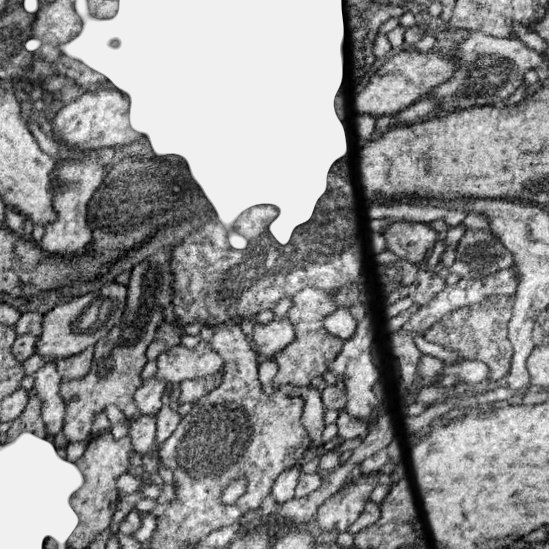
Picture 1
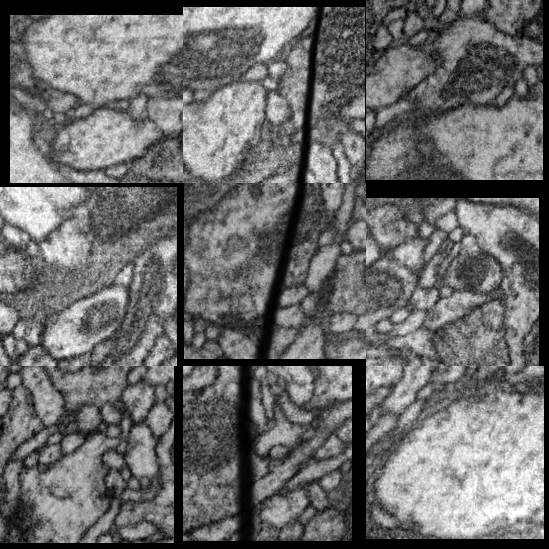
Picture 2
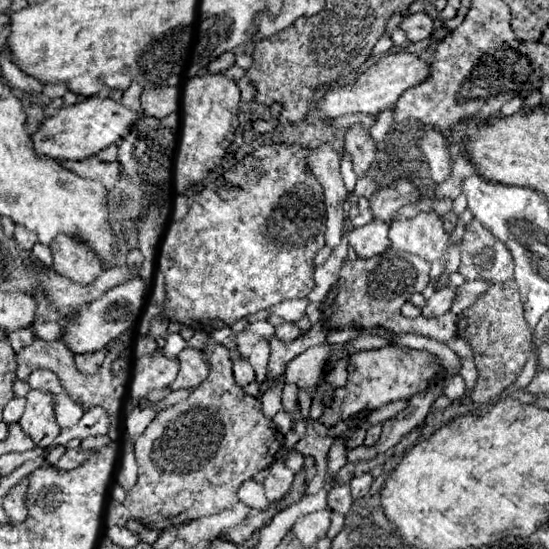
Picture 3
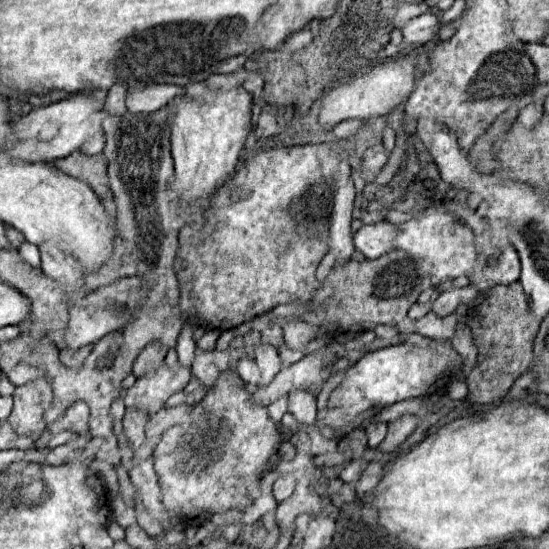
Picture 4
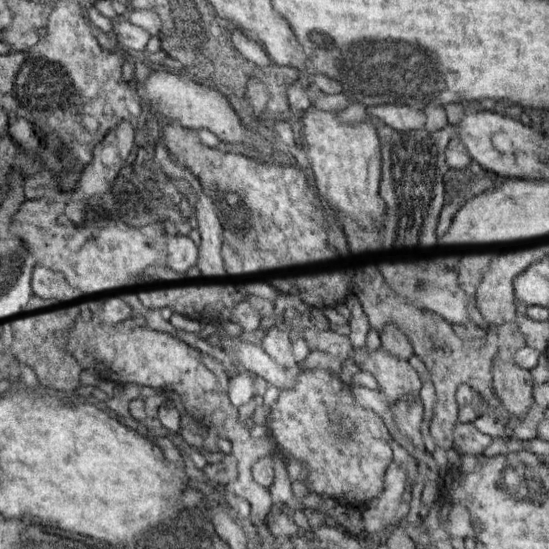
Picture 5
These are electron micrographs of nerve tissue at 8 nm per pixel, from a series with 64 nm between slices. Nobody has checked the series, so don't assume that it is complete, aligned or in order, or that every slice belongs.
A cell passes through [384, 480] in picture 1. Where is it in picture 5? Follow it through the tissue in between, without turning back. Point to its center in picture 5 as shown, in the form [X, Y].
[225, 528]

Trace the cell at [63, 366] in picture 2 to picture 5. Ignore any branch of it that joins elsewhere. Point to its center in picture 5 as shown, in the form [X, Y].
[468, 333]

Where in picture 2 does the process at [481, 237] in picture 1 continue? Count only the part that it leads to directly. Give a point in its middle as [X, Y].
[474, 270]

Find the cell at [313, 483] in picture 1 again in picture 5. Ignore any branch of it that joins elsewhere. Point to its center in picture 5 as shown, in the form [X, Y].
[262, 472]

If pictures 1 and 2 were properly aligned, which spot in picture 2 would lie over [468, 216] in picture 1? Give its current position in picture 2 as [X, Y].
[462, 226]

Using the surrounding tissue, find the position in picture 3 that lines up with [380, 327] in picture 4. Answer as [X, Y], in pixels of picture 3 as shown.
[374, 326]

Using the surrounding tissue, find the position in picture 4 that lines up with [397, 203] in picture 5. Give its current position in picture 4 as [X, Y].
[155, 181]

